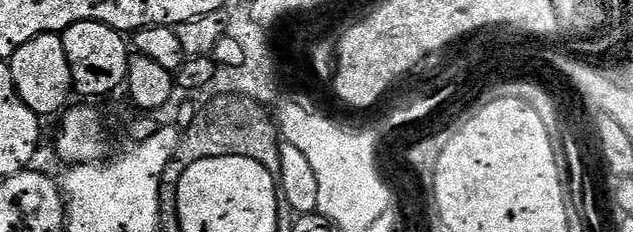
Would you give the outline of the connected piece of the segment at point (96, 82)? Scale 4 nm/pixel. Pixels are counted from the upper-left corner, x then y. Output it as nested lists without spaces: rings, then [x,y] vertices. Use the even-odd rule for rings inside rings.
[[[94,19],[73,23],[60,32],[67,65],[71,65],[73,86],[85,95],[109,95],[124,84],[131,54],[130,44],[122,32],[111,29]]]

